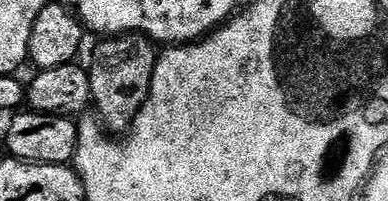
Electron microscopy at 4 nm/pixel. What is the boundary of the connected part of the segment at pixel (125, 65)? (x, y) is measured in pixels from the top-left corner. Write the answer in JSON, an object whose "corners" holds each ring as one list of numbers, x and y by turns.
{"corners":[[125,33,101,42,92,53,92,65,87,66,91,104,94,109,96,105,95,116,109,134,124,135,132,128,138,111,146,103,158,53,152,50,155,49,153,42,139,33]]}

